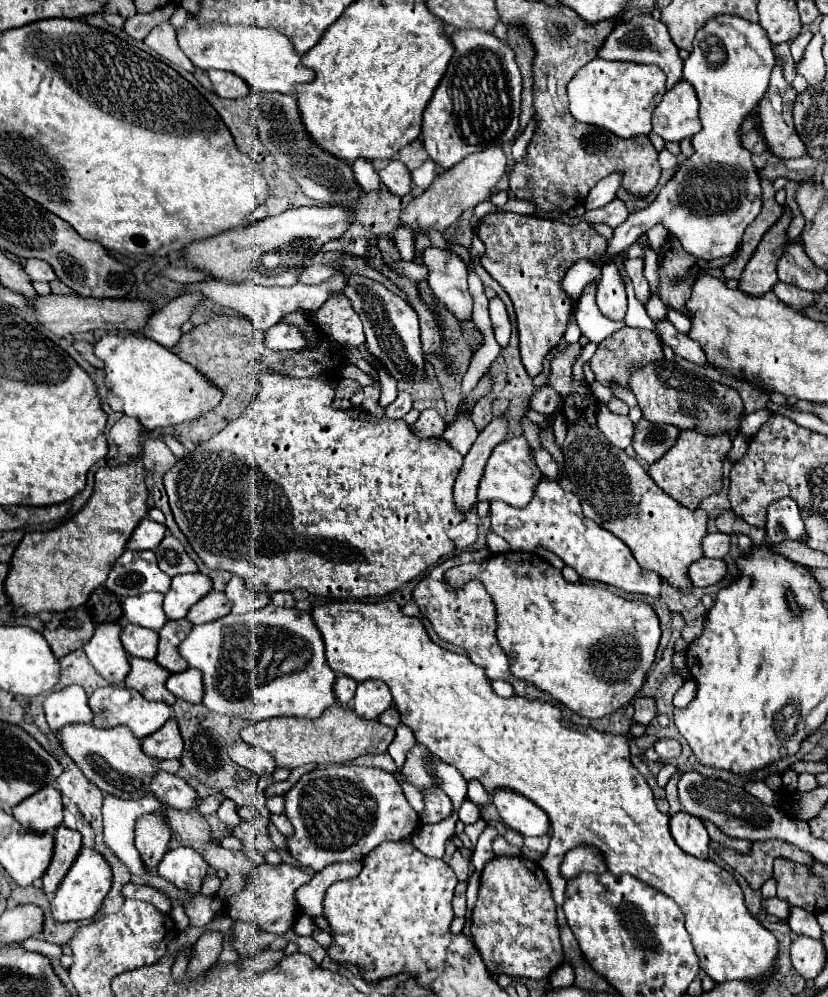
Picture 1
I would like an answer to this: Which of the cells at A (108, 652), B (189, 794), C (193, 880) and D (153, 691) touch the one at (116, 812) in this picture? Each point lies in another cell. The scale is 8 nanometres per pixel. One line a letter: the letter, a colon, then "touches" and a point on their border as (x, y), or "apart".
A: apart
B: touches (156, 798)
C: touches (173, 884)
D: apart

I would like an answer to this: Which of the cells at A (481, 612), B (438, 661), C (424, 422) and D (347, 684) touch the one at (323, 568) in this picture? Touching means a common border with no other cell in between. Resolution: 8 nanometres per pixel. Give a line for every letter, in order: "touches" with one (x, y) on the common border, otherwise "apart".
A: touches (436, 564)
B: touches (332, 599)
C: touches (422, 437)
D: apart

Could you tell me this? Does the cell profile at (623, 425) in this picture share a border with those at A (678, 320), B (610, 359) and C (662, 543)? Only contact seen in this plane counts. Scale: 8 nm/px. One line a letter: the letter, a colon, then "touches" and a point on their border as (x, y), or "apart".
A: apart
B: apart
C: touches (603, 433)

